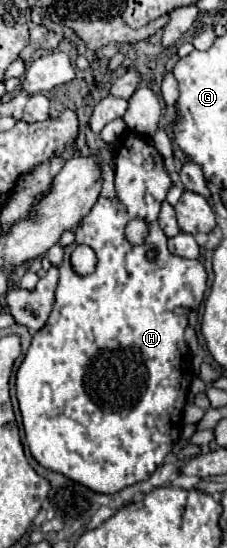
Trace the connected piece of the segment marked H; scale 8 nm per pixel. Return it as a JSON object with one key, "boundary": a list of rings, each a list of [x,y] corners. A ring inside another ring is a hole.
{"boundary":[[[127,129],[115,141],[117,199],[99,197],[91,213],[75,229],[75,243],[65,247],[65,259],[59,267],[61,277],[53,311],[45,327],[33,337],[17,371],[17,399],[23,415],[25,439],[33,457],[43,467],[63,473],[97,493],[117,493],[149,479],[181,437],[183,409],[193,369],[191,353],[183,337],[187,317],[177,315],[175,309],[199,309],[207,289],[207,271],[201,261],[181,259],[167,249],[167,237],[157,217],[171,187],[173,181],[155,143]],[[131,219],[143,219],[149,227],[141,245],[133,245],[125,237],[125,227]],[[77,245],[87,245],[97,253],[97,265],[91,275],[79,275],[71,267],[71,253]],[[149,247],[161,251],[161,263],[145,259]]]}

